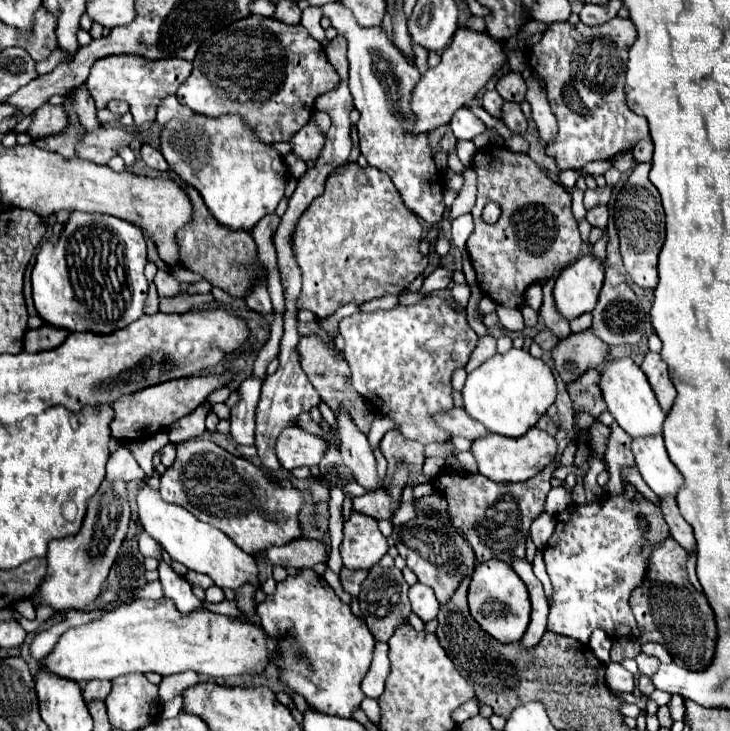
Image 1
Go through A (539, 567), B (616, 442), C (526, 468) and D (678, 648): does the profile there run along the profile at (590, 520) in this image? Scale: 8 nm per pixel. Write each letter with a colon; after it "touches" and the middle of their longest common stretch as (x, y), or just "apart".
A: touches (548, 576)
B: touches (614, 494)
C: apart
D: touches (639, 586)

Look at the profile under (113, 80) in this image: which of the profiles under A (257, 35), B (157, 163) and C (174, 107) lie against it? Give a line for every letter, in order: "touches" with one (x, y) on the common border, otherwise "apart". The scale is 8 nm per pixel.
A: touches (185, 79)
B: apart
C: touches (158, 106)

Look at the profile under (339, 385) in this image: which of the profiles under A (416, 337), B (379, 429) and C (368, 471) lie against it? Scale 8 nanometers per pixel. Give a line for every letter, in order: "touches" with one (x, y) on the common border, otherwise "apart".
A: touches (355, 389)
B: touches (371, 423)
C: touches (352, 419)

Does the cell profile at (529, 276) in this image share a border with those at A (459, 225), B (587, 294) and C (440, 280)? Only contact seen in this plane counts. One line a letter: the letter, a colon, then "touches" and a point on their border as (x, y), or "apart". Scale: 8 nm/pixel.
A: touches (472, 230)
B: touches (568, 265)
C: apart

